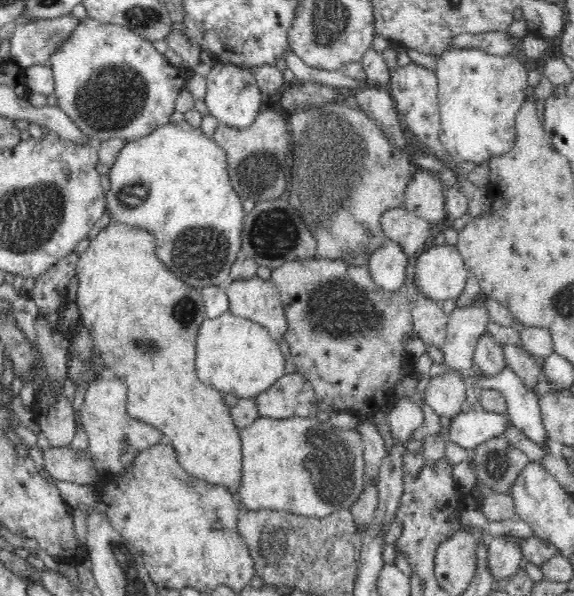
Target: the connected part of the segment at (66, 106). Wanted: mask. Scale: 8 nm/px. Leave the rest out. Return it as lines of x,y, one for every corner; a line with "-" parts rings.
89,17
80,19
73,33
57,47
51,55
49,66
53,70
57,107
83,135
97,143
118,137
135,141
149,135
162,125
169,123
175,111
177,96
185,88
187,74
171,65
167,58
157,52
150,40
139,37
134,29
121,24
107,24

